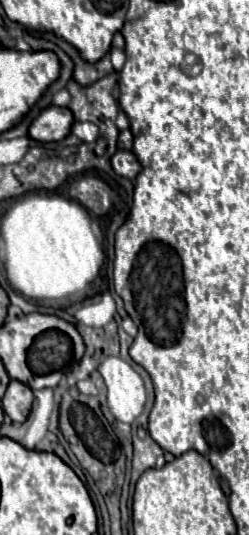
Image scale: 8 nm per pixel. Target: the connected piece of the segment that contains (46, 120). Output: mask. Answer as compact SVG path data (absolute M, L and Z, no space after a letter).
M50 106L30 124L30 136L38 142L58 142L70 134L72 124L74 114L70 108Z

